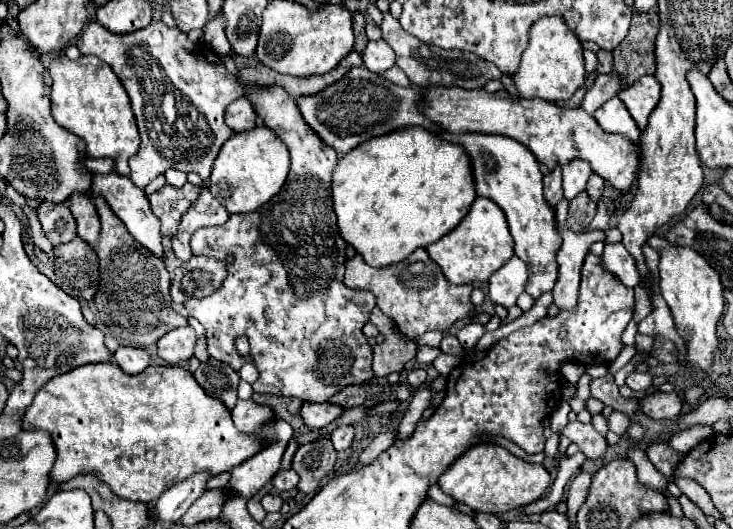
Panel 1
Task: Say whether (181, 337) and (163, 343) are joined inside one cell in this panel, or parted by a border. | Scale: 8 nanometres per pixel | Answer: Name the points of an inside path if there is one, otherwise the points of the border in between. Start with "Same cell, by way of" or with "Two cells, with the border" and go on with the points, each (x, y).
Same cell, by way of (170, 340)

